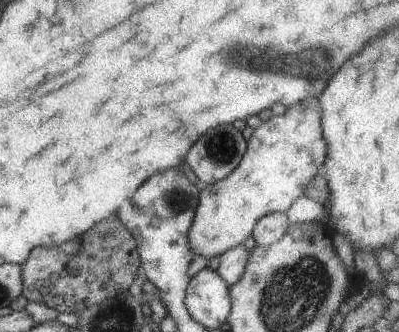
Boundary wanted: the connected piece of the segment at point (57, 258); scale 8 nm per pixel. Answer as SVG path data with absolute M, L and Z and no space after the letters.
M111 217L107 221L101 221L97 225L87 228L85 233L72 237L70 240L51 247L37 247L29 253L27 261L21 265L21 275L23 277L22 295L29 302L41 303L59 312L75 313L97 305L99 301L107 297L117 297L119 293L127 291L131 283L135 281L137 269L140 266L140 255L135 243L135 239L129 229L121 223L118 217Z

